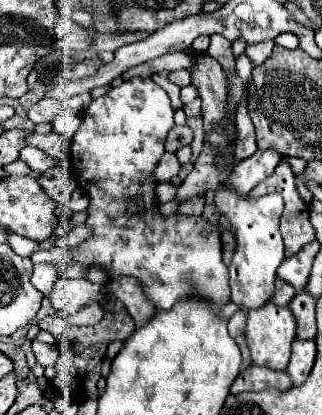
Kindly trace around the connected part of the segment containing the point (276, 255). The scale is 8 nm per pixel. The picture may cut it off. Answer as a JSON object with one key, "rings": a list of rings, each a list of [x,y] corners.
{"rings":[[[224,184],[216,192],[216,208],[222,216],[226,216],[232,222],[234,236],[238,240],[238,248],[234,252],[232,264],[230,264],[230,290],[232,290],[232,302],[250,310],[250,308],[262,308],[270,302],[274,296],[274,280],[276,280],[276,268],[284,260],[284,244],[280,236],[280,214],[284,208],[282,196],[268,194],[256,200],[242,198]]]}

